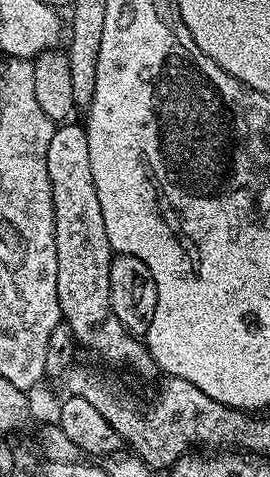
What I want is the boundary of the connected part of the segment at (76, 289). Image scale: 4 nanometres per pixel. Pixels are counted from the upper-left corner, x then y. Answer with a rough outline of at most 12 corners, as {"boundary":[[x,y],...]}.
{"boundary":[[80,122],[47,148],[61,318],[82,348],[154,370],[111,309],[107,241]]}

